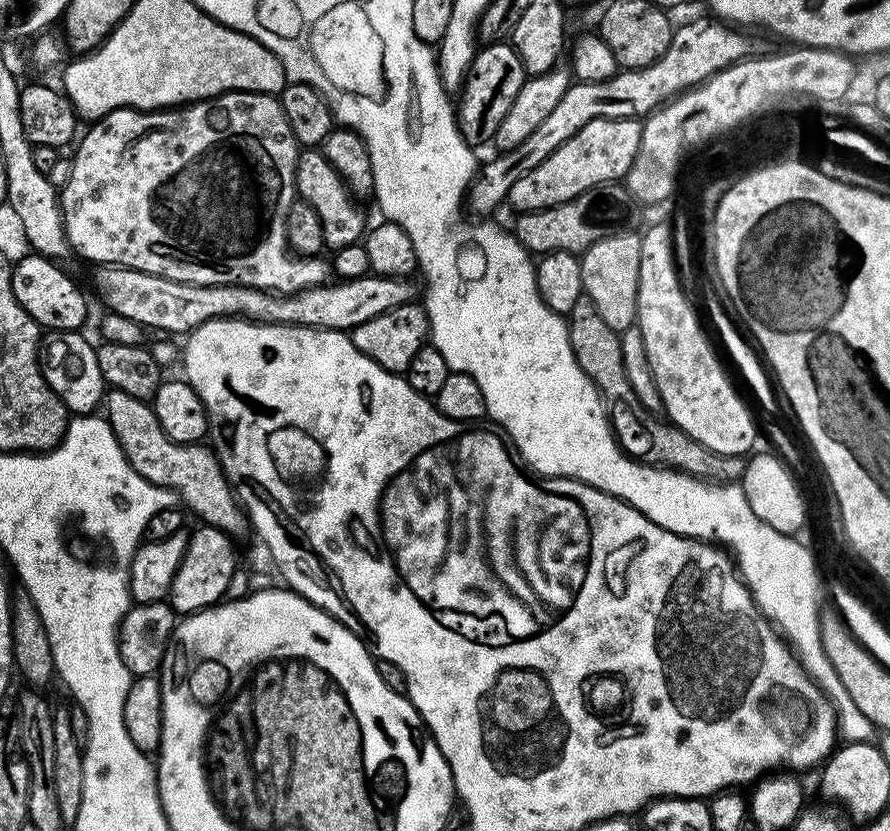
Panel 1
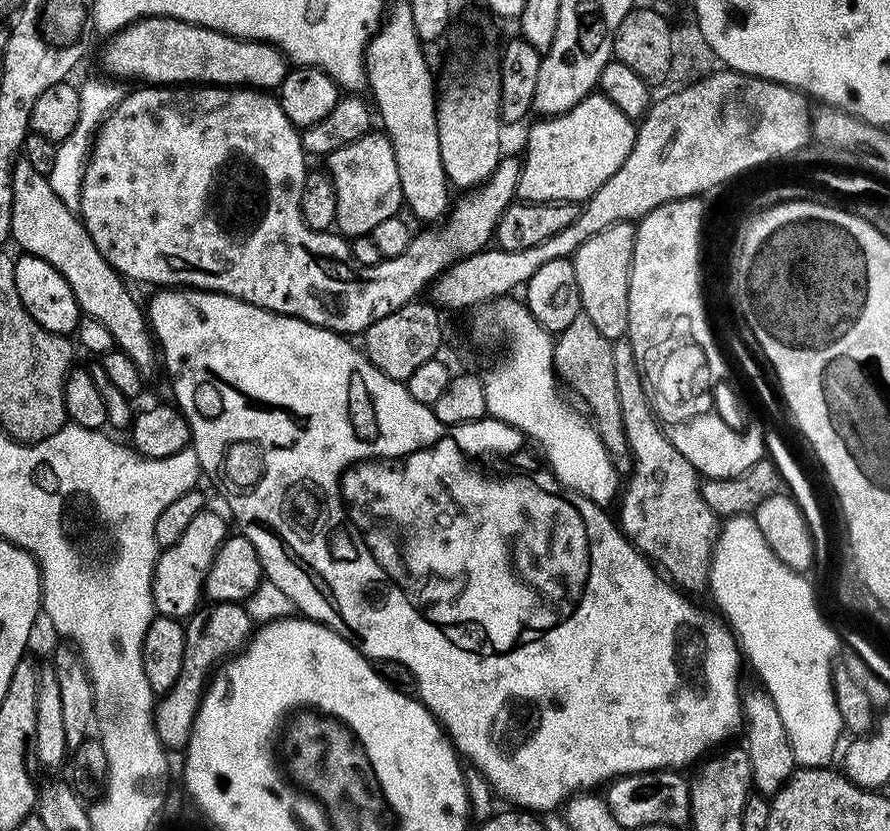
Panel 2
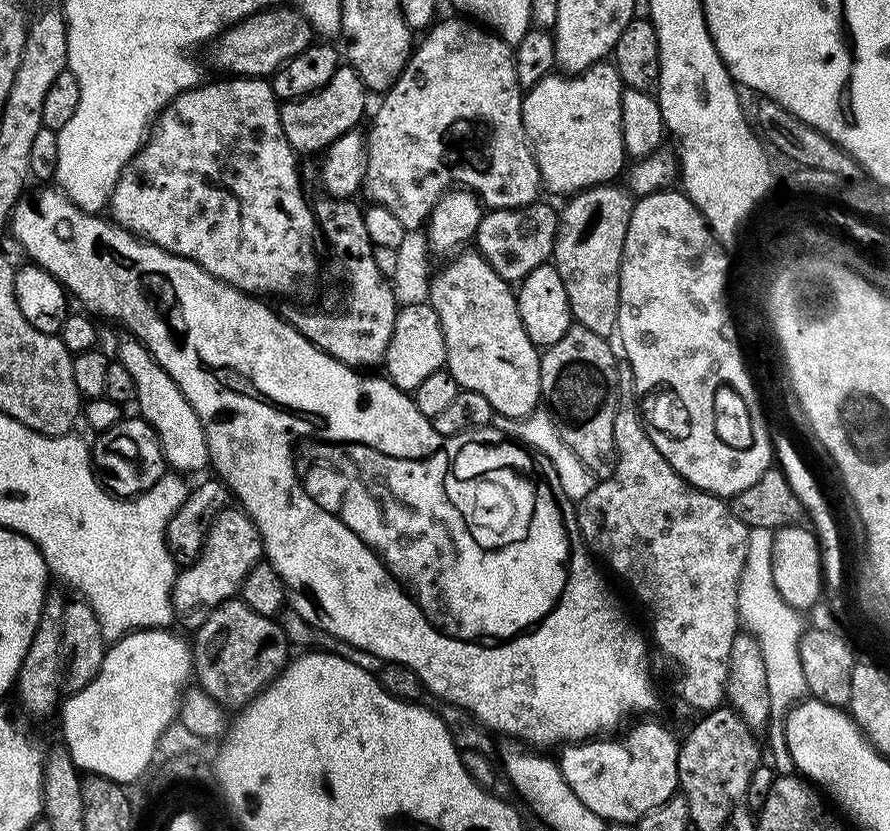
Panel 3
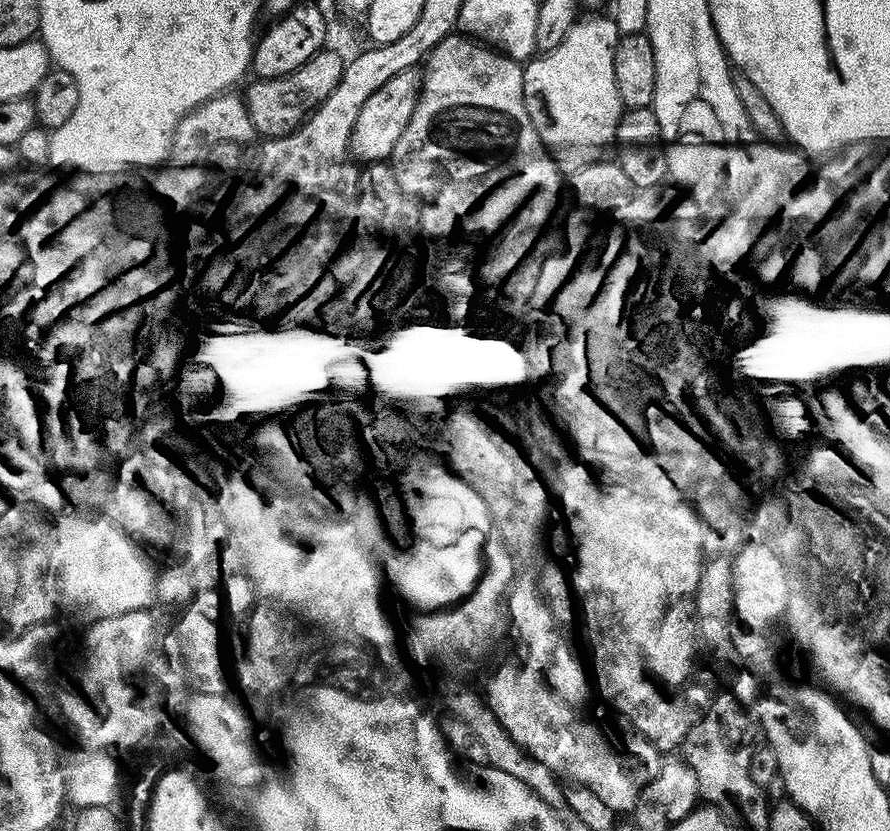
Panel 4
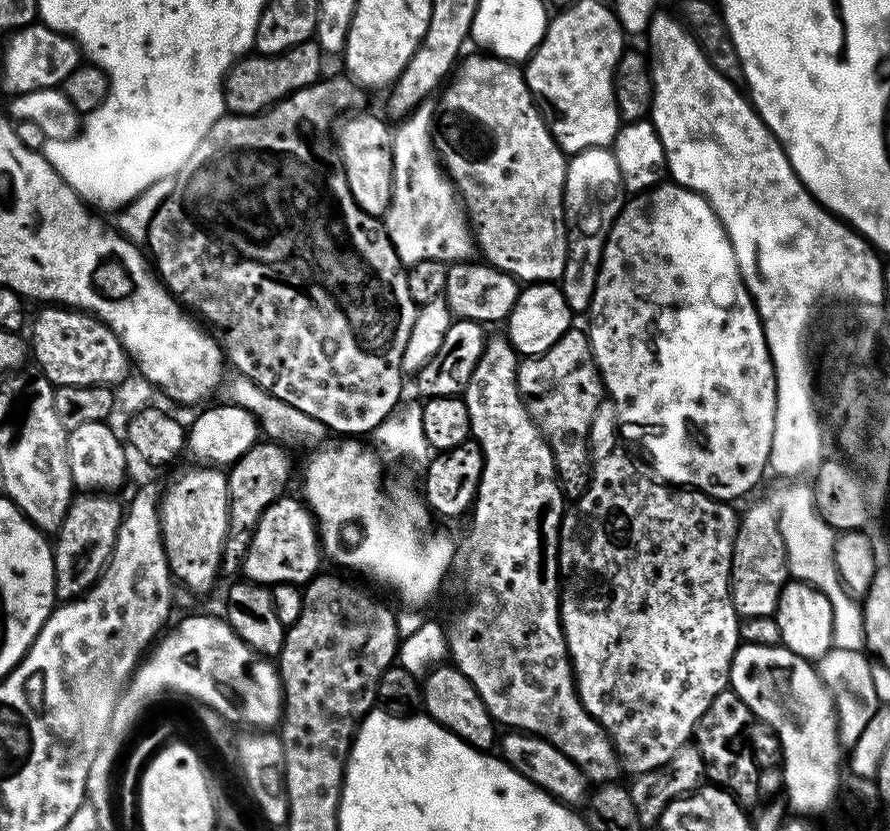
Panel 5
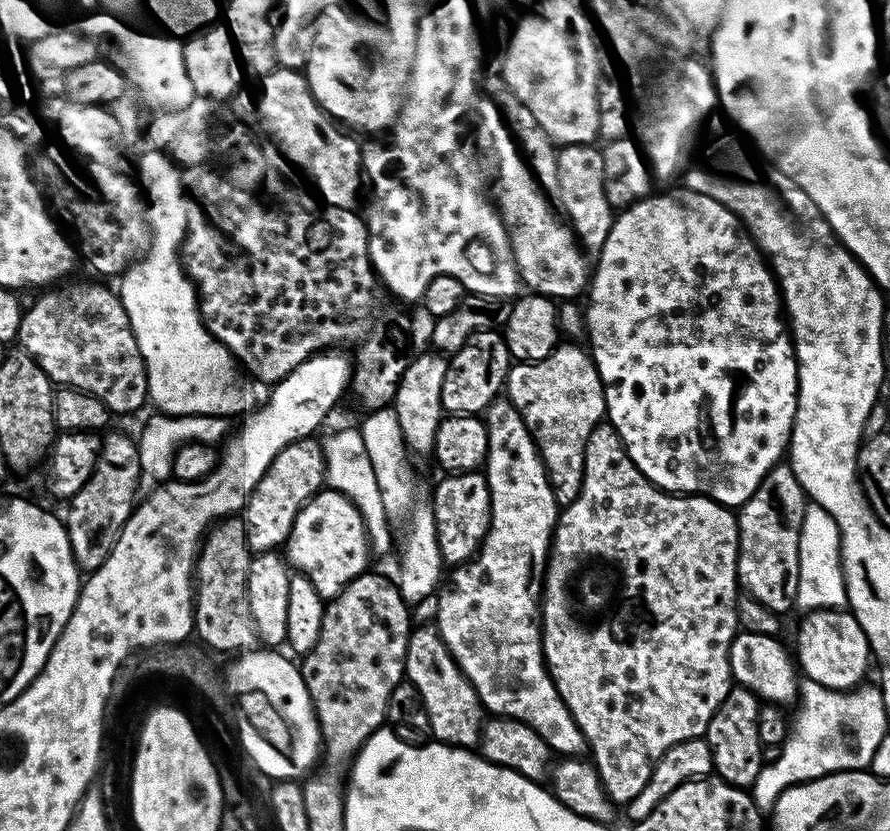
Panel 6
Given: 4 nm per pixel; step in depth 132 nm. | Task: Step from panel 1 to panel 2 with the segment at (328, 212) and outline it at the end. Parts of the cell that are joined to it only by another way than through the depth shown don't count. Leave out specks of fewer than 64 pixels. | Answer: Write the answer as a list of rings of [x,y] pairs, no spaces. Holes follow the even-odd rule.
[[[370,130],[354,142],[327,153],[326,160],[326,171],[334,182],[338,198],[335,227],[341,237],[371,236],[376,226],[399,215],[399,209],[403,209],[405,201],[397,172],[395,151],[385,131]]]

